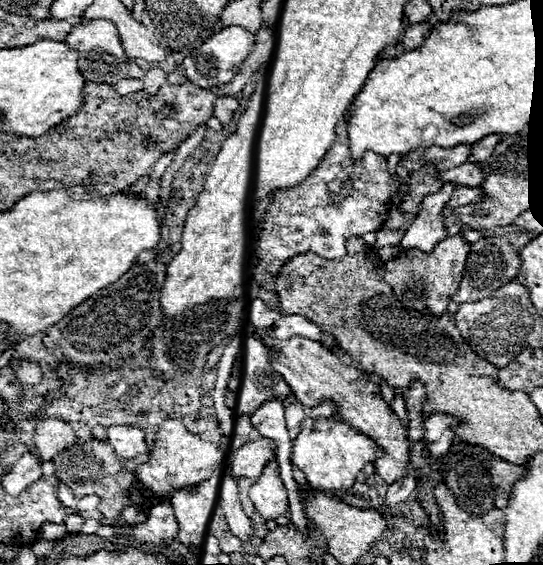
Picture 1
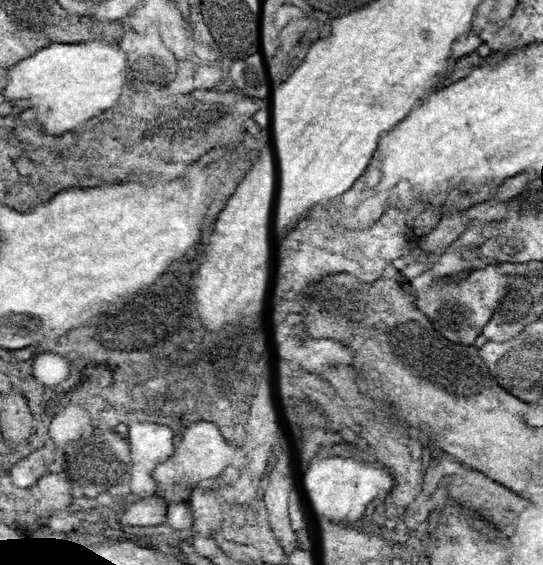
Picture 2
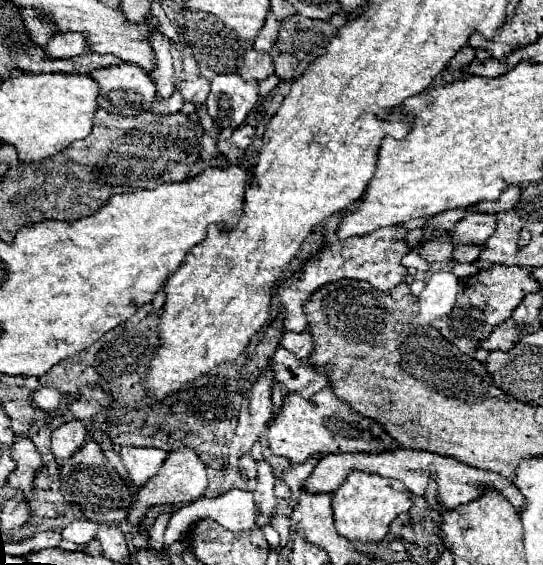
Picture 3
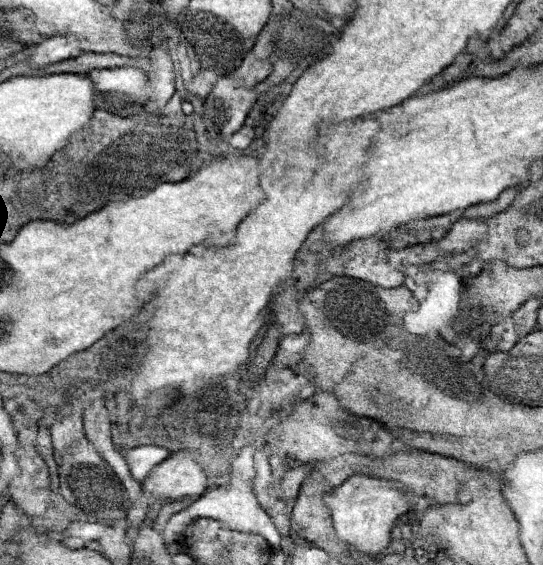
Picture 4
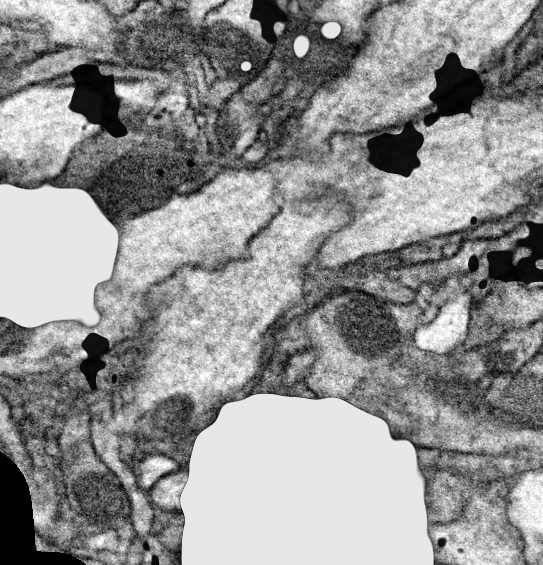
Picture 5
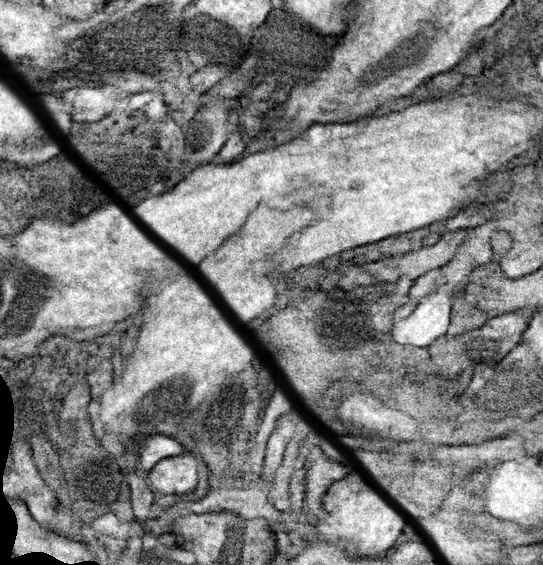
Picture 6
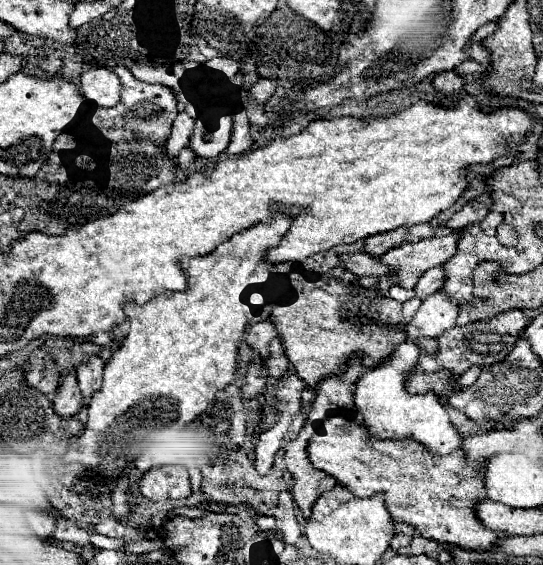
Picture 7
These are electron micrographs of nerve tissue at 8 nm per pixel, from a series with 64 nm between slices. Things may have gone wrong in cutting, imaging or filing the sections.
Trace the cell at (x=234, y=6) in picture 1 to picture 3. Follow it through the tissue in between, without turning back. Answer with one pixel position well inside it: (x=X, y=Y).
(x=257, y=66)

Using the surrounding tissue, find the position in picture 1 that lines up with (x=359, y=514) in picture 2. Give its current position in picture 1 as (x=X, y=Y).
(x=350, y=488)

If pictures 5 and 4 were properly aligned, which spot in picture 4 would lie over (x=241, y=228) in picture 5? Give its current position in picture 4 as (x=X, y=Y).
(x=229, y=215)

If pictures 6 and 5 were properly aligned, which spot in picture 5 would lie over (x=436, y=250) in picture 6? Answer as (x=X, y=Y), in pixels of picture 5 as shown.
(x=455, y=260)

